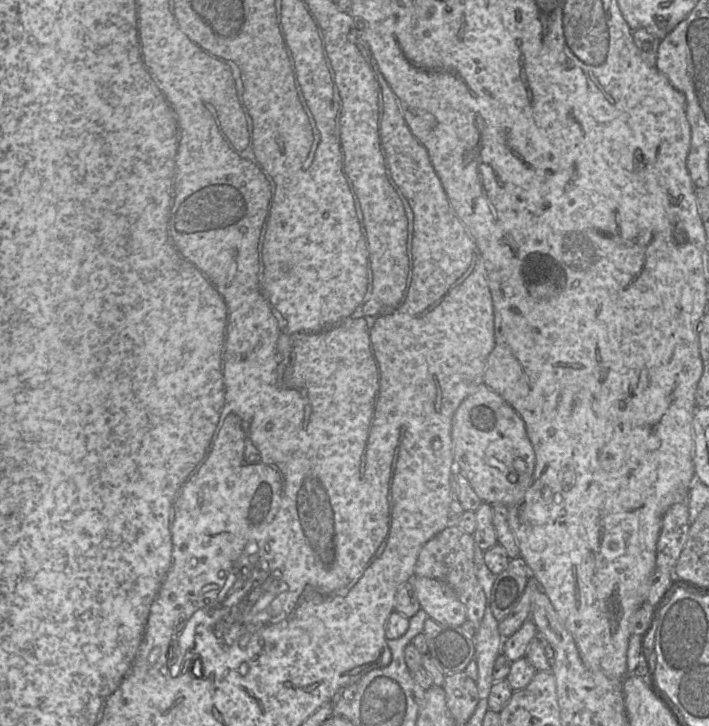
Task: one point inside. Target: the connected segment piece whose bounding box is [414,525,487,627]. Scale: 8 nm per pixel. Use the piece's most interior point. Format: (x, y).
(448, 557)

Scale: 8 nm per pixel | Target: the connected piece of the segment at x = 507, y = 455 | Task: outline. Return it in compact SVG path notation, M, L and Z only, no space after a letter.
M485 385L470 393L453 415L451 437L454 471L460 472L468 480L484 503L510 507L523 499L532 483L536 462L535 452L527 436L524 421L500 395Z

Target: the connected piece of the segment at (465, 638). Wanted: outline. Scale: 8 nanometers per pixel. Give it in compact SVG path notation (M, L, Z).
M427 618L423 626L428 655L444 675L464 672L475 657L475 640L461 626L447 626Z

